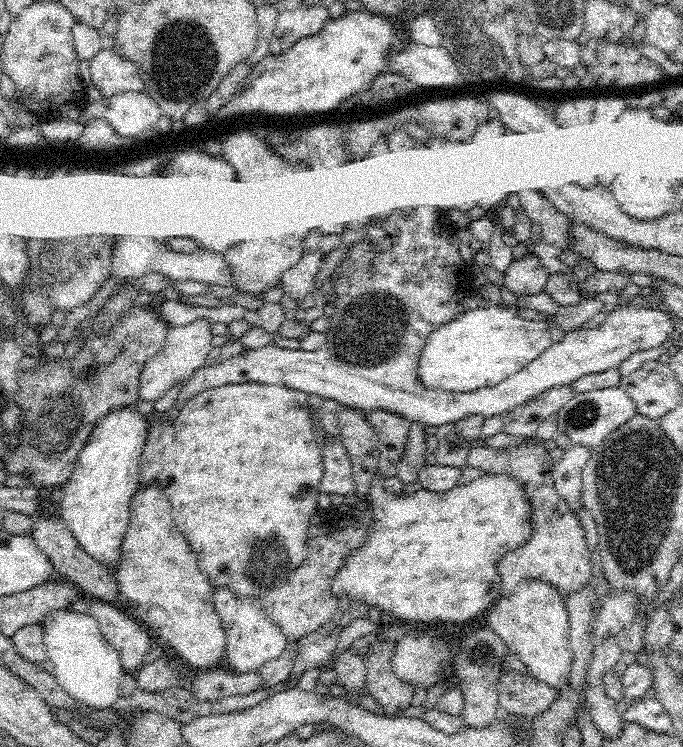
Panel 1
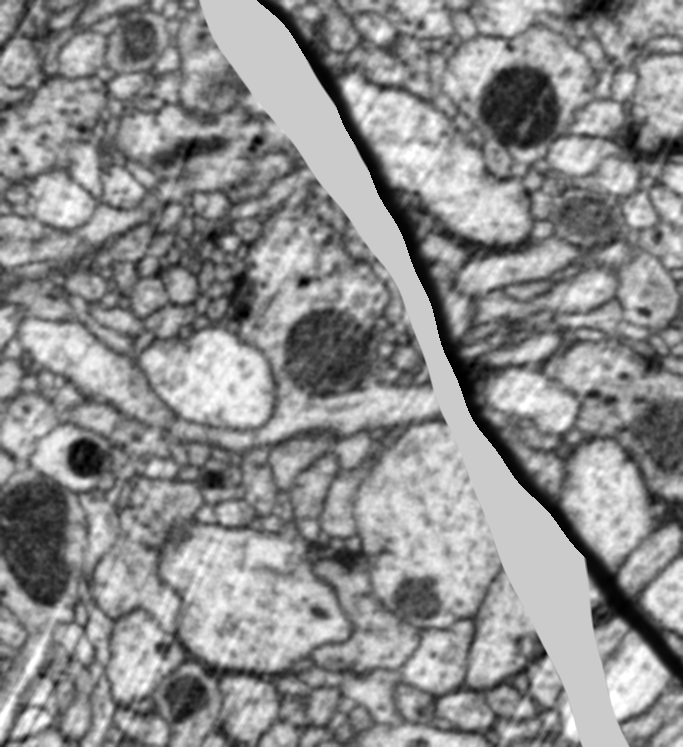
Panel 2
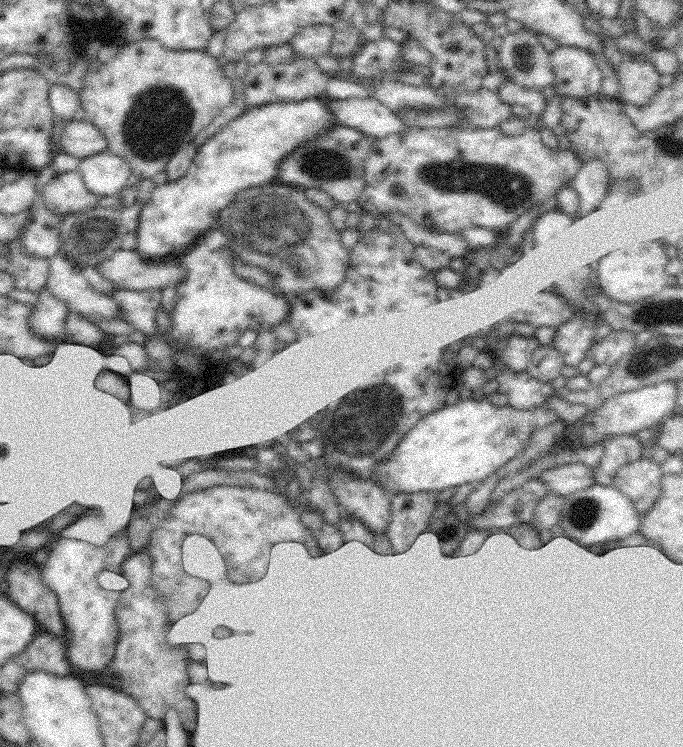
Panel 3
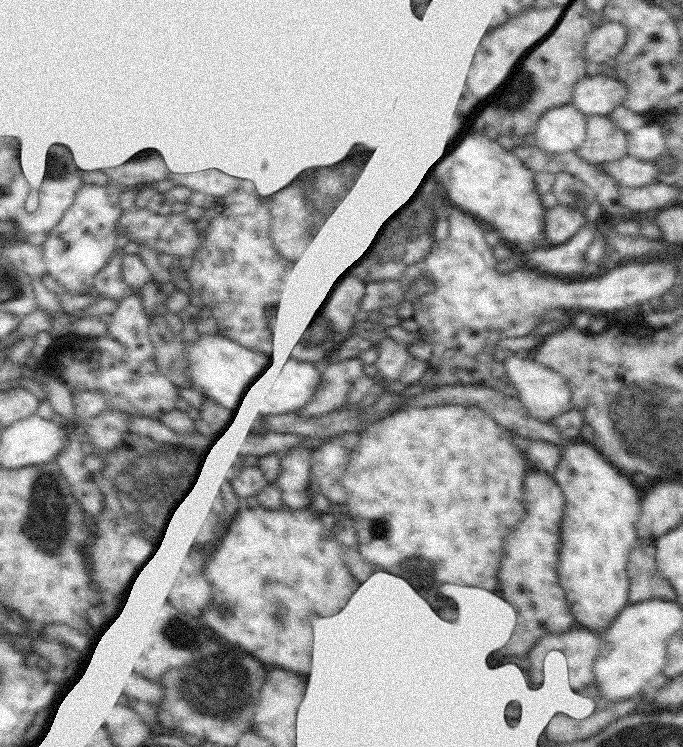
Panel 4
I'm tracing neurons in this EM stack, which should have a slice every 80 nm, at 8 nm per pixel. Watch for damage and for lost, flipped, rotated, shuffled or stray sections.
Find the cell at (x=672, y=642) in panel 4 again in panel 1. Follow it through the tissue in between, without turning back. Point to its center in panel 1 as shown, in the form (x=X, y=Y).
(x=28, y=641)

